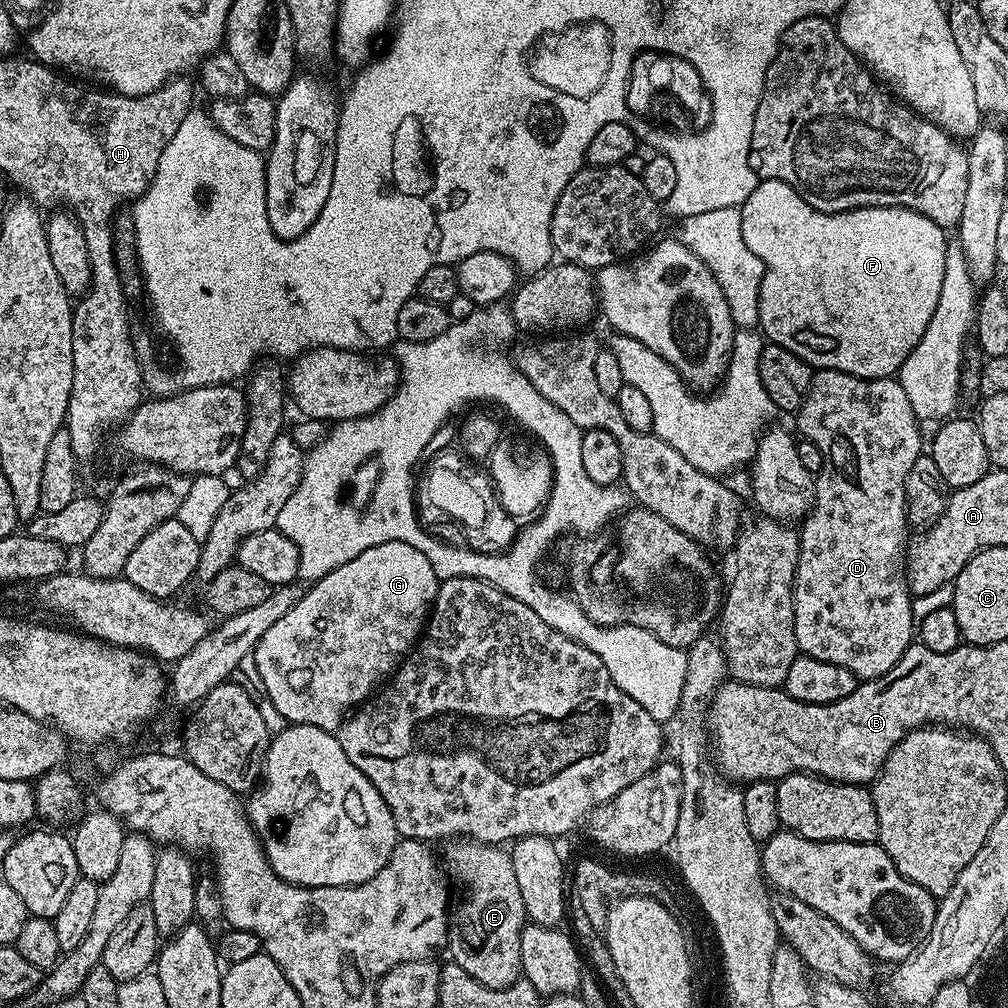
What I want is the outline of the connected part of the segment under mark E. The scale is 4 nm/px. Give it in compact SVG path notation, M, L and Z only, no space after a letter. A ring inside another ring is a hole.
M467 838L453 839L443 848L443 863L452 864L461 882L472 891L472 897L461 902L450 920L446 952L452 955L451 963L462 966L470 978L478 978L486 986L508 988L522 976L520 943L526 923L511 855L503 847Z

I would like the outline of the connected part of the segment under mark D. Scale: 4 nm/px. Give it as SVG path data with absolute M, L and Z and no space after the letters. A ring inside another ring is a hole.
M821 368L813 371L810 390L802 402L802 406L794 413L796 420L795 431L803 439L814 442L818 450L822 450L825 464L815 473L816 497L808 515L799 525L800 553L798 554L798 566L792 583L792 605L794 606L794 638L796 647L801 653L810 658L818 658L822 662L834 662L834 666L846 666L856 676L857 681L873 680L890 670L898 658L914 642L914 621L912 619L913 595L906 579L906 568L902 563L902 557L909 543L908 528L910 529L910 517L908 503L906 502L906 474L910 474L914 462L922 455L920 448L921 421L914 414L914 406L910 406L910 398L906 398L906 390L902 390L899 379L885 378L882 380L867 380L857 378L845 372L839 372L833 368Z

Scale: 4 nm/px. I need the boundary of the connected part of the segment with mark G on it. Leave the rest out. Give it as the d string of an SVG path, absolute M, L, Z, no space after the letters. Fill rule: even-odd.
M382 542L370 550L362 550L358 558L350 558L350 562L338 566L338 570L330 570L330 574L315 581L305 591L304 597L294 606L290 606L290 610L286 610L286 614L282 614L282 618L278 618L278 622L274 622L274 626L270 626L270 630L266 630L266 634L262 634L262 638L257 642L250 660L251 663L256 663L256 672L260 675L261 686L264 687L263 695L270 702L274 702L274 706L278 706L282 718L286 718L289 725L309 724L335 733L349 713L369 699L377 691L378 686L383 685L386 678L391 677L392 673L404 663L405 656L412 651L426 627L432 604L440 589L440 581L434 574L434 566L430 566L426 554L414 550L414 546L406 546L406 542Z

